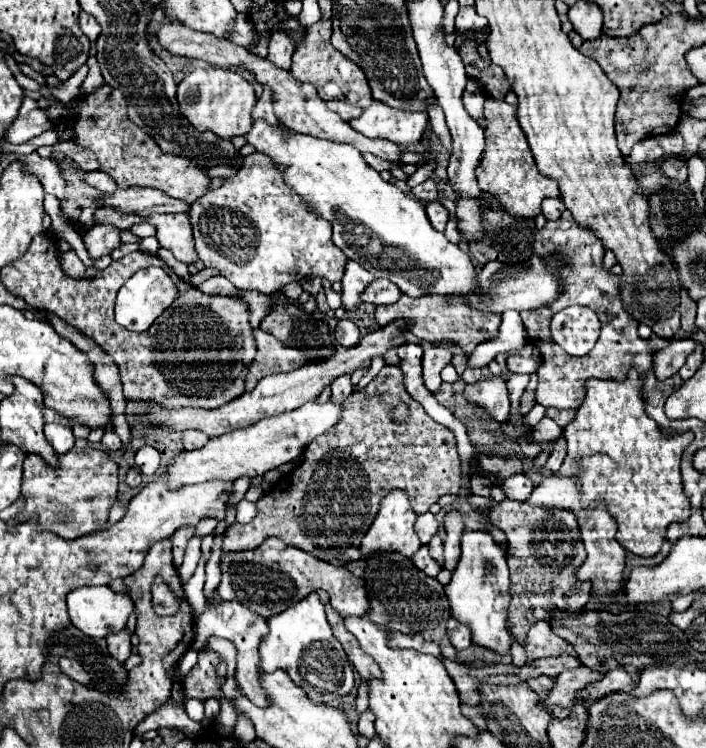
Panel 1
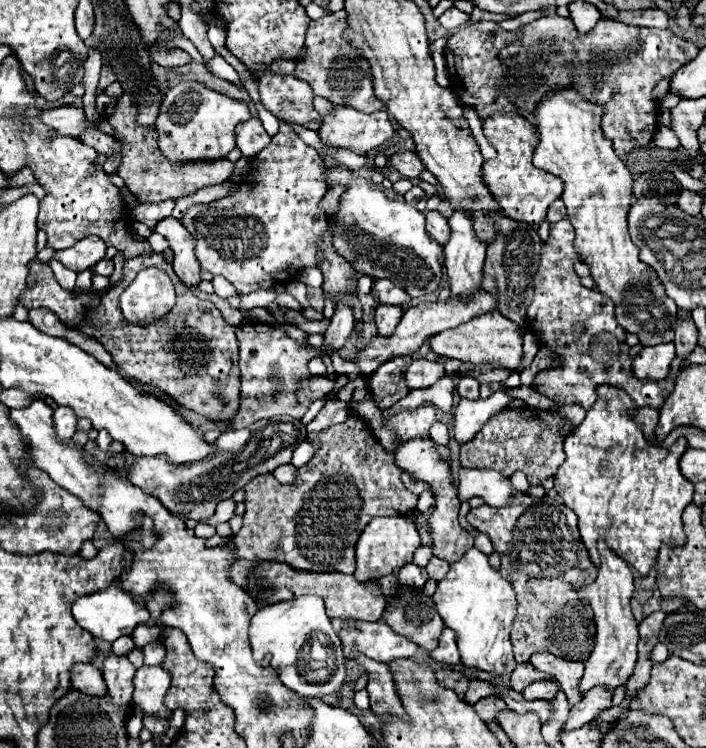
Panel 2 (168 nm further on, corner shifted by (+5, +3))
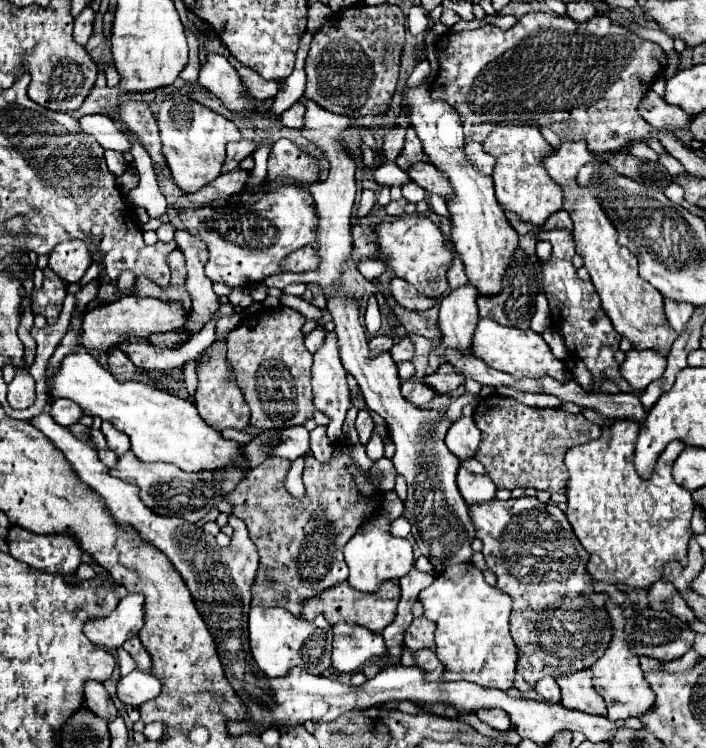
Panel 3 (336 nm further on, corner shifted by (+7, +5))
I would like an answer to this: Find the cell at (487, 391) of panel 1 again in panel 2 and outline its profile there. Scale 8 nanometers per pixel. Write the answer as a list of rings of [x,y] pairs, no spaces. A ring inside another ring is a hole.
[[[492,393],[486,399],[460,399],[456,413],[454,413],[454,437],[458,443],[470,441],[482,425],[492,419],[496,413],[500,413],[510,401],[510,395],[506,393]]]

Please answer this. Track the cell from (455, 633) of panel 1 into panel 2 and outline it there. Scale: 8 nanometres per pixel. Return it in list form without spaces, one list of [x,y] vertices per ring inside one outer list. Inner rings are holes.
[[[444,627],[442,635],[440,635],[440,645],[438,645],[438,649],[432,651],[432,659],[448,663],[448,665],[460,663],[460,653],[456,647],[456,633],[452,629]]]

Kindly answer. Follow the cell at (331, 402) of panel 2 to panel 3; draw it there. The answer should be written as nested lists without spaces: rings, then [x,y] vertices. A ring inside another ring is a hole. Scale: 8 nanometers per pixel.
[[[316,427],[310,433],[310,455],[316,457],[320,463],[326,463],[334,453],[334,443],[326,437],[326,427]]]

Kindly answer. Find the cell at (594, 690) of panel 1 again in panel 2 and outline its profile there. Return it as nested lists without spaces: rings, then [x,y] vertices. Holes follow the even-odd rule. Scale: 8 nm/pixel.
[[[604,685],[592,687],[588,693],[584,693],[582,701],[570,709],[570,717],[564,723],[564,729],[578,729],[590,723],[600,711],[612,707],[612,695],[614,691],[604,689]]]

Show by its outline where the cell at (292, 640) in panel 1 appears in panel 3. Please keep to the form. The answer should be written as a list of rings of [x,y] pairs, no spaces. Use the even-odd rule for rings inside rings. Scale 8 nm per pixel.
[[[252,607],[250,609],[250,625],[248,625],[250,651],[256,665],[268,677],[282,677],[290,673],[290,669],[300,667],[314,675],[322,675],[330,669],[330,653],[332,653],[332,627],[326,623],[322,615],[314,621],[298,619],[290,611],[282,607]]]

